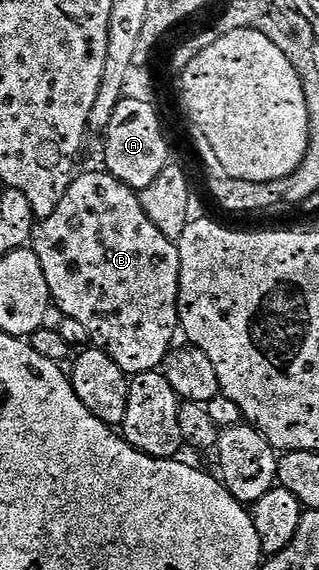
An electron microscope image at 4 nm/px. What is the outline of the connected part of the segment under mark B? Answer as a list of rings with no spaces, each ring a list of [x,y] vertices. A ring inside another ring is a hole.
[[[108,172],[100,173],[78,173],[70,181],[63,200],[59,200],[59,208],[55,208],[55,212],[51,212],[51,216],[42,218],[36,223],[31,239],[31,249],[35,252],[35,256],[39,256],[39,264],[43,266],[43,276],[47,276],[47,288],[49,289],[52,305],[58,306],[62,310],[64,317],[77,320],[83,324],[83,328],[86,329],[88,334],[88,341],[96,349],[101,350],[107,356],[111,356],[111,360],[115,360],[115,364],[119,364],[119,368],[125,371],[126,375],[146,374],[147,371],[157,370],[162,365],[166,354],[171,349],[169,341],[172,340],[173,333],[176,335],[179,330],[177,320],[179,252],[177,251],[176,241],[163,236],[163,232],[159,232],[159,228],[155,228],[155,224],[151,224],[151,220],[141,207],[138,191],[132,190],[130,186],[123,184],[119,180],[115,180],[115,176],[111,176]]]

